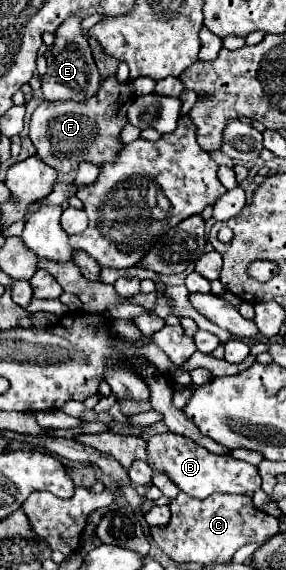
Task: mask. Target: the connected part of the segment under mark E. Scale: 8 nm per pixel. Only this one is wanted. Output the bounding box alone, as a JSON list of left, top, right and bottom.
[41,16,101,102]

